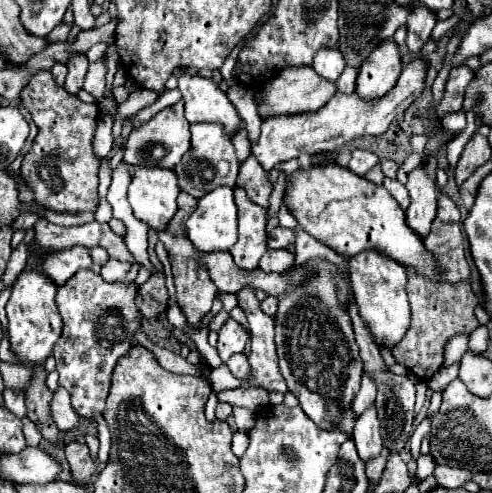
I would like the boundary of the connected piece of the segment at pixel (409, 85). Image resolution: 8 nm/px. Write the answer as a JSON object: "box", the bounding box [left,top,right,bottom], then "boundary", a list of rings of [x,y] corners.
{"box":[251,59,427,171],"boundary":[[[415,59],[405,65],[397,85],[375,101],[365,101],[355,93],[345,95],[337,93],[325,107],[313,113],[297,113],[297,115],[283,115],[283,117],[269,117],[261,125],[261,137],[257,143],[251,143],[251,153],[259,159],[259,163],[271,171],[277,163],[289,161],[303,153],[319,155],[319,153],[333,153],[345,147],[349,141],[367,137],[367,135],[383,135],[389,125],[405,113],[405,109],[421,95],[425,85],[427,65],[421,59]]]}

